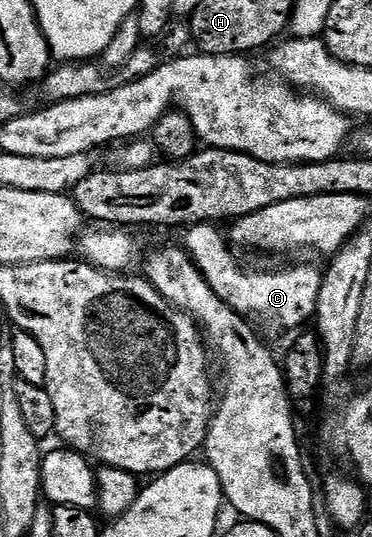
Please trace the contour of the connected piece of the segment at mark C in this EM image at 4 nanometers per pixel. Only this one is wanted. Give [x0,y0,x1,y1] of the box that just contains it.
[186,222,322,329]

